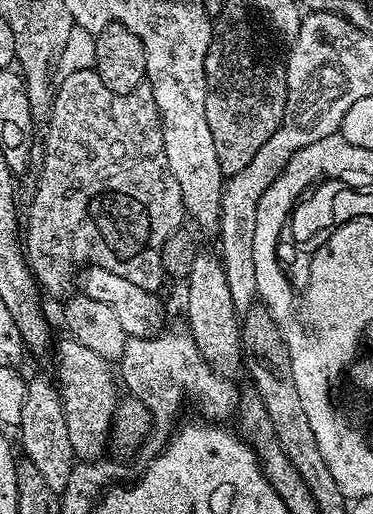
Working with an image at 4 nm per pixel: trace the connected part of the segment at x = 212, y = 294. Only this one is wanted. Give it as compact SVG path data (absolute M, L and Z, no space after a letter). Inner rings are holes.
M203 251L196 252L193 267L185 278L187 285L187 321L196 345L209 364L222 374L241 365L241 321L230 299L229 285L222 260Z

